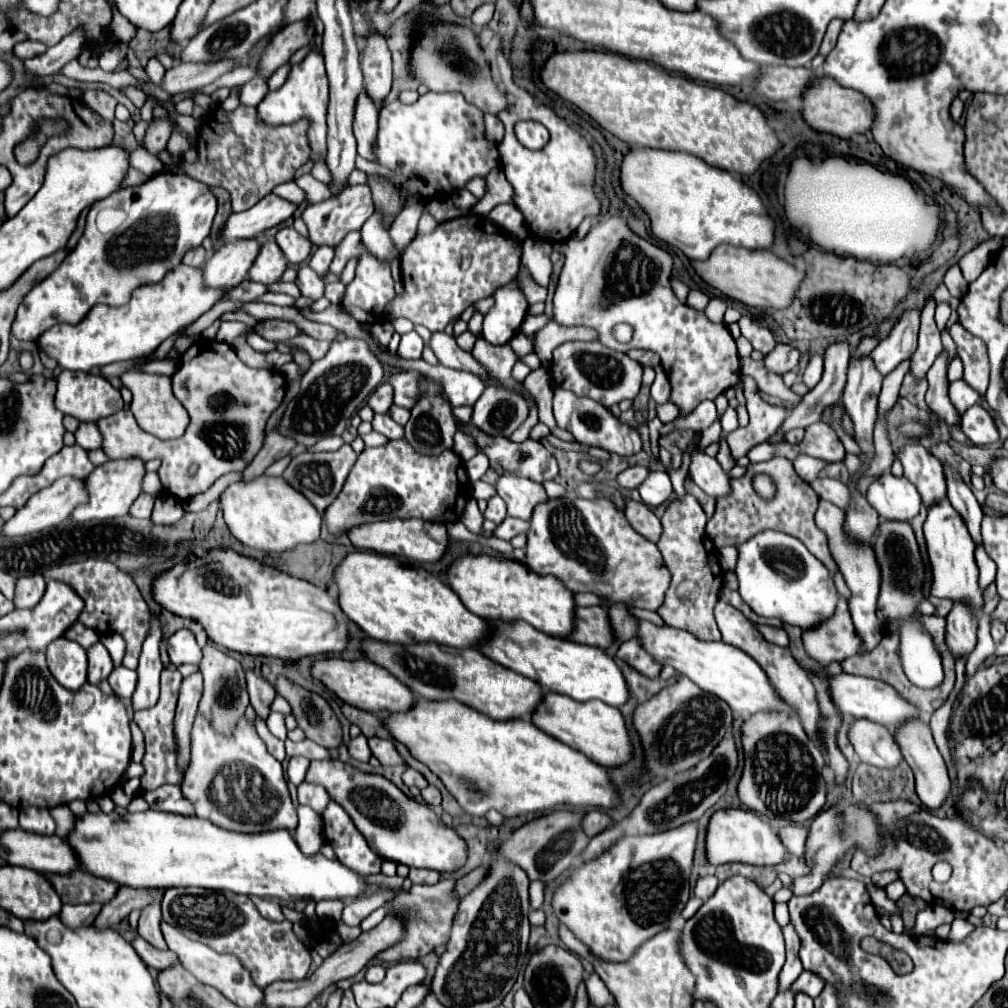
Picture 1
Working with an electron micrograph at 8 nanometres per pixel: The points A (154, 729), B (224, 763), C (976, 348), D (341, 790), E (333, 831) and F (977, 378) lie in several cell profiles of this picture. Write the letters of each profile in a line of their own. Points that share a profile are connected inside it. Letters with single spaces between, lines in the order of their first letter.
A
B
C F
D
E

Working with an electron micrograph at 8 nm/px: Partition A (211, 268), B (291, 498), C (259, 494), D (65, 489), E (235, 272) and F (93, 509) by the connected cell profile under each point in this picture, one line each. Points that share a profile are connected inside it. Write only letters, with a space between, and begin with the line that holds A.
A E
B C
D
F

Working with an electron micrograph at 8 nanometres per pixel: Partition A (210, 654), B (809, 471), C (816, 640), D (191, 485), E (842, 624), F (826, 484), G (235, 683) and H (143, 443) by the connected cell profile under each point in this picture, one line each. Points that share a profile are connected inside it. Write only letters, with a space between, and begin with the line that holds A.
A G
B
C E
D H
F

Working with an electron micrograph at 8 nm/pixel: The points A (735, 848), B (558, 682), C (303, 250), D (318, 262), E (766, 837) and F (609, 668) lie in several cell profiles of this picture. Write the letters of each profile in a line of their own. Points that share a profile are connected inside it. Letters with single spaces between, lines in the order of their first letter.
A E
B F
C
D

